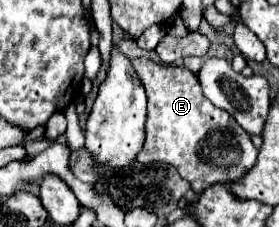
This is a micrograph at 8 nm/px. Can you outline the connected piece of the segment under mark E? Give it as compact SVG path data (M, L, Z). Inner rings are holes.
M136 58L132 62L136 76L140 78L146 96L148 96L148 118L146 118L146 142L144 148L138 154L138 162L166 162L174 166L184 180L188 180L194 194L204 192L212 184L234 184L240 180L254 164L258 150L252 146L250 136L234 122L228 112L216 108L202 92L200 80L186 68L172 68L172 66L160 66L156 62L150 62L146 58Z

